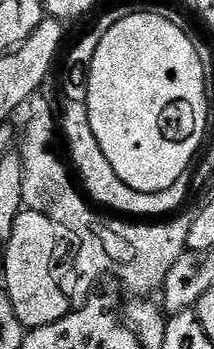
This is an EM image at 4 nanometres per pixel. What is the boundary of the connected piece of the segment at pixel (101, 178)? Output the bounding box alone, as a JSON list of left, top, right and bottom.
[64,136,190,220]

